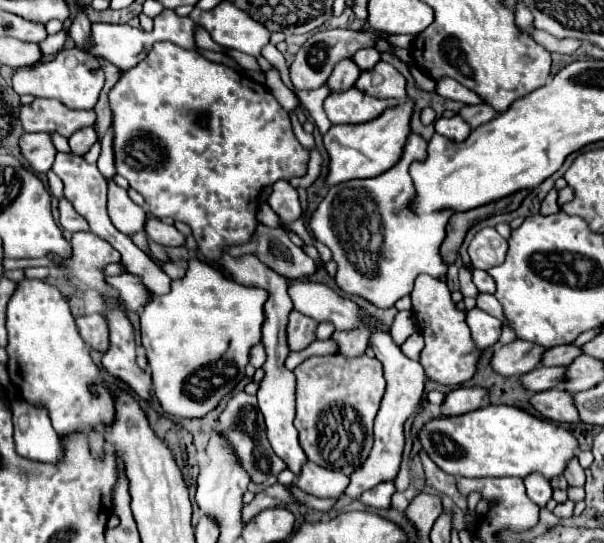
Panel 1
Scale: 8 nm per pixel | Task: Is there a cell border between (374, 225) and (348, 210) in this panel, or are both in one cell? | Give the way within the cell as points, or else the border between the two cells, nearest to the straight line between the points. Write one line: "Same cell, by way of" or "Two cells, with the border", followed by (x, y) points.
Same cell, by way of (363, 214)

